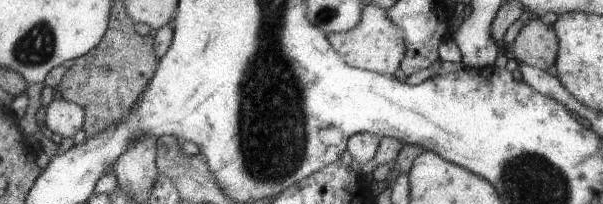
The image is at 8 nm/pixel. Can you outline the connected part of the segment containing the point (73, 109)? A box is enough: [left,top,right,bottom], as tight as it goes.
[44,99,85,137]

